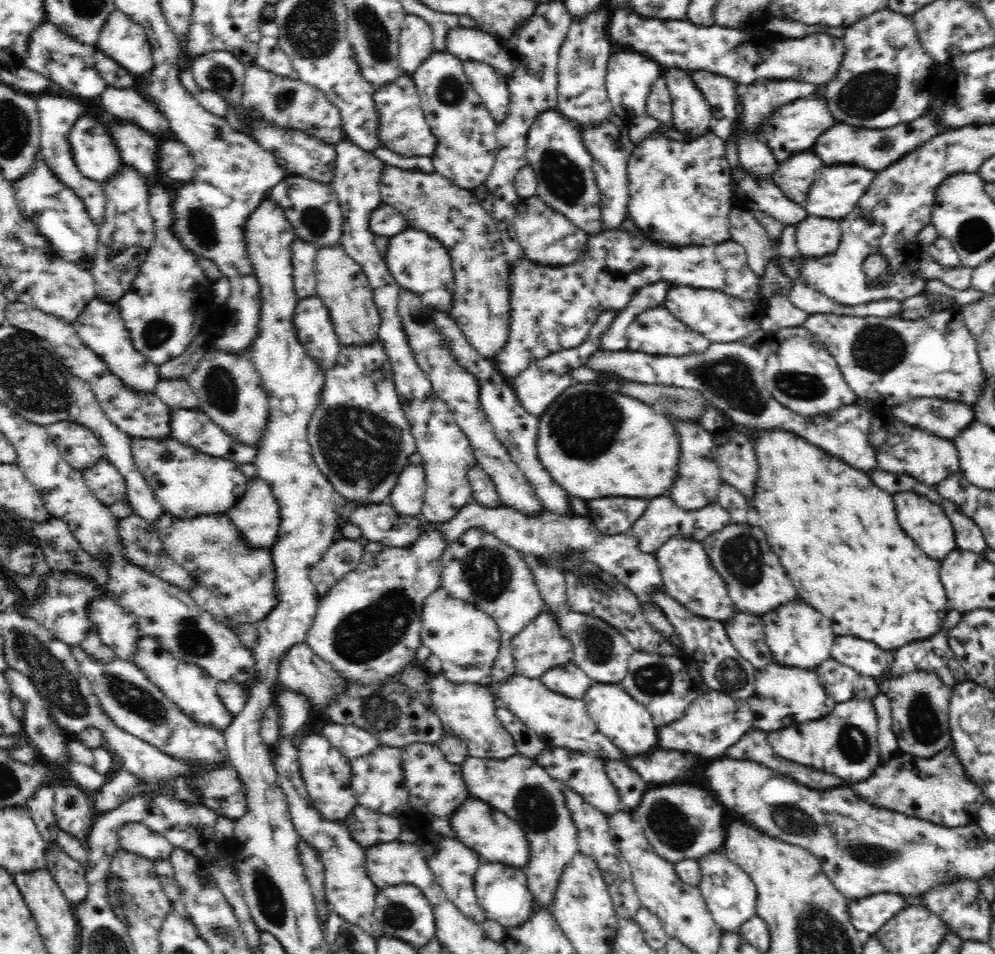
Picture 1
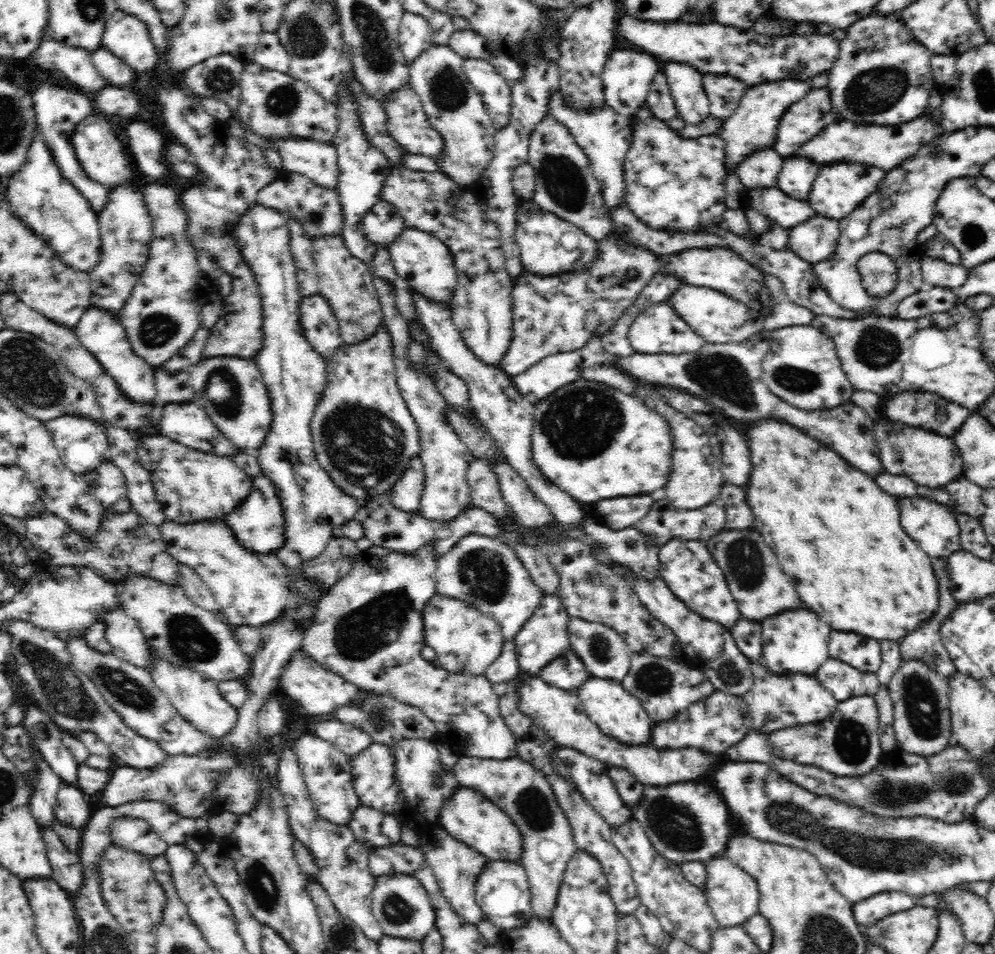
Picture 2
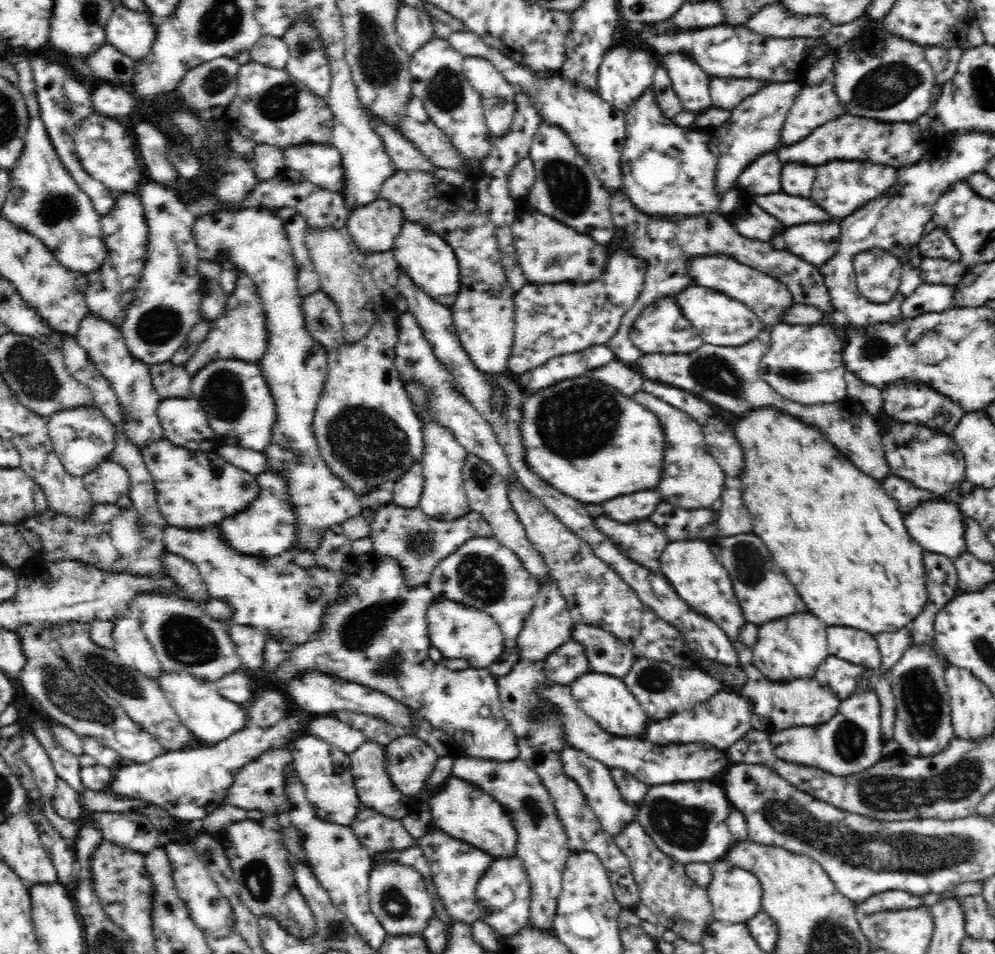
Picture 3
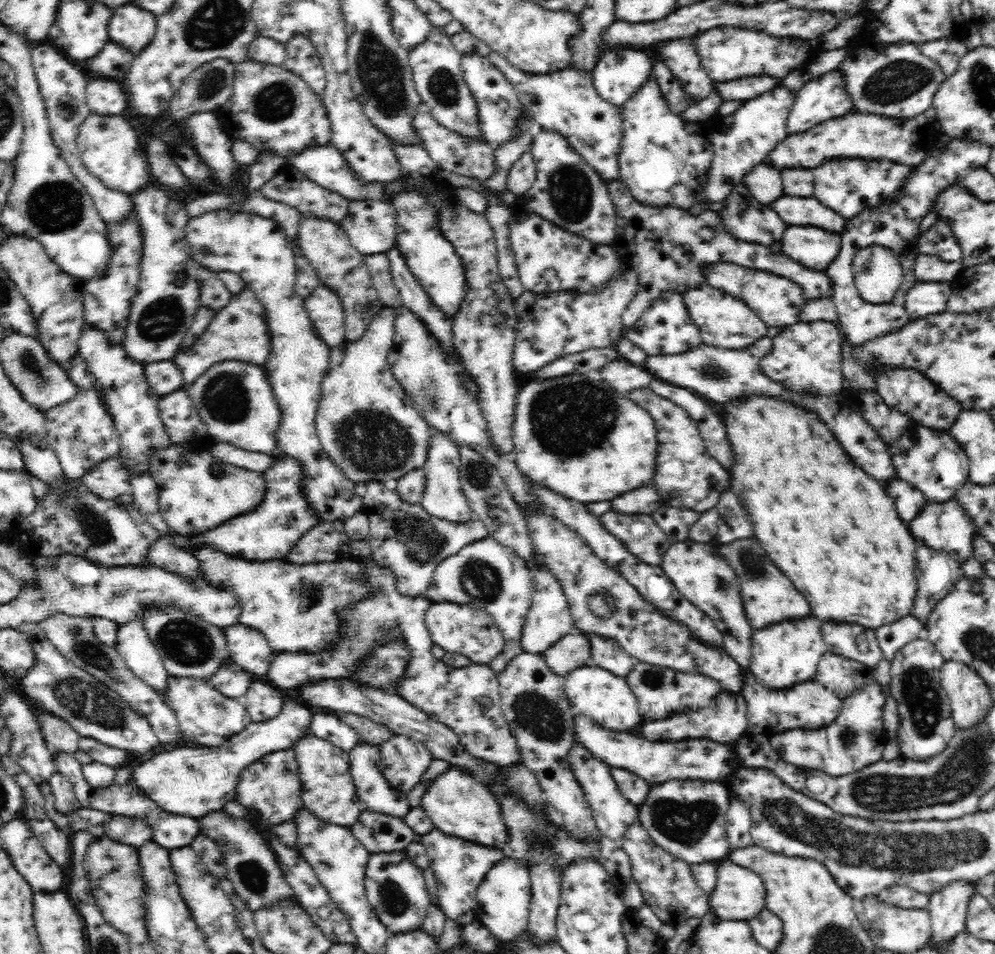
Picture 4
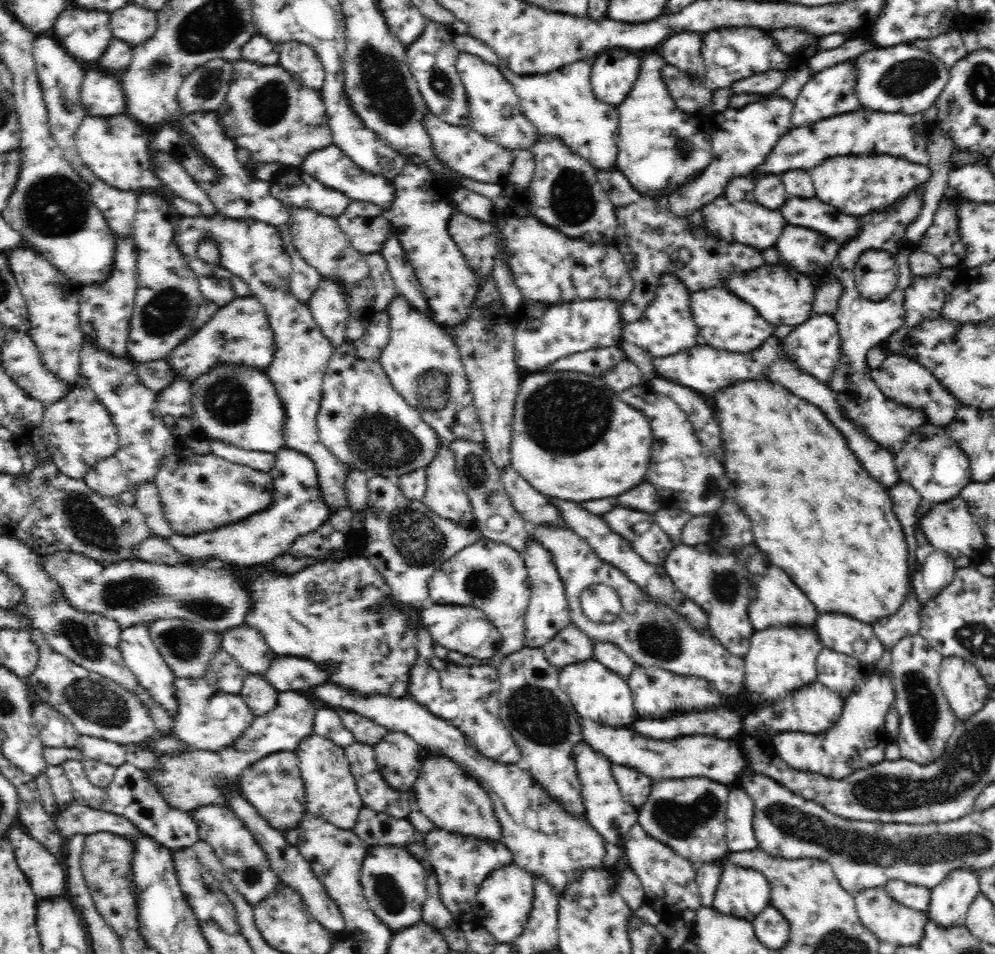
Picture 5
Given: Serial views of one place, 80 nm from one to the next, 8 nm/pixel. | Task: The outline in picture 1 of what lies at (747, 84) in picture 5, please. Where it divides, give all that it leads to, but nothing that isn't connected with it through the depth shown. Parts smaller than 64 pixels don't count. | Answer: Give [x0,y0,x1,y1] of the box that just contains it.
[687,70,740,168]

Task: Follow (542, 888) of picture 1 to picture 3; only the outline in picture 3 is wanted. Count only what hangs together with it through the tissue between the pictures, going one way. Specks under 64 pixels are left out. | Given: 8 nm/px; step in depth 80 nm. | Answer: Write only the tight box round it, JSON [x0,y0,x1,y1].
[452,757,573,930]

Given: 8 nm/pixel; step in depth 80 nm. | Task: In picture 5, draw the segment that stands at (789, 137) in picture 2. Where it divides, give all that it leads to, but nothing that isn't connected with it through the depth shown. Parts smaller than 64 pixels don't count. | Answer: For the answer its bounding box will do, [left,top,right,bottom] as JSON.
[790,61,861,127]

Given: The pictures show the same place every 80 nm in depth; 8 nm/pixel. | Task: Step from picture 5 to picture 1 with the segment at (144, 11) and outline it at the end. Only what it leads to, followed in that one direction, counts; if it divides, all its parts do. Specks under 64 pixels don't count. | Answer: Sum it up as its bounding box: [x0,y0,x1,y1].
[94,9,152,76]

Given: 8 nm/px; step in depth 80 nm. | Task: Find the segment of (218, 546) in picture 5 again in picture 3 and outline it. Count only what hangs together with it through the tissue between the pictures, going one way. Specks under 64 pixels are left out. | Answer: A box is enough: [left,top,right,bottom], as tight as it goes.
[218,471,296,556]

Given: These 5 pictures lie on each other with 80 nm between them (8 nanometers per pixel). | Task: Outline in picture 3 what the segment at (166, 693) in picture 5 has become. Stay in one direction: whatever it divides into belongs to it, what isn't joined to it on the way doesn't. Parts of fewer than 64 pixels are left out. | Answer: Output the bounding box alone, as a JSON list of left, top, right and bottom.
[112,614,163,680]

